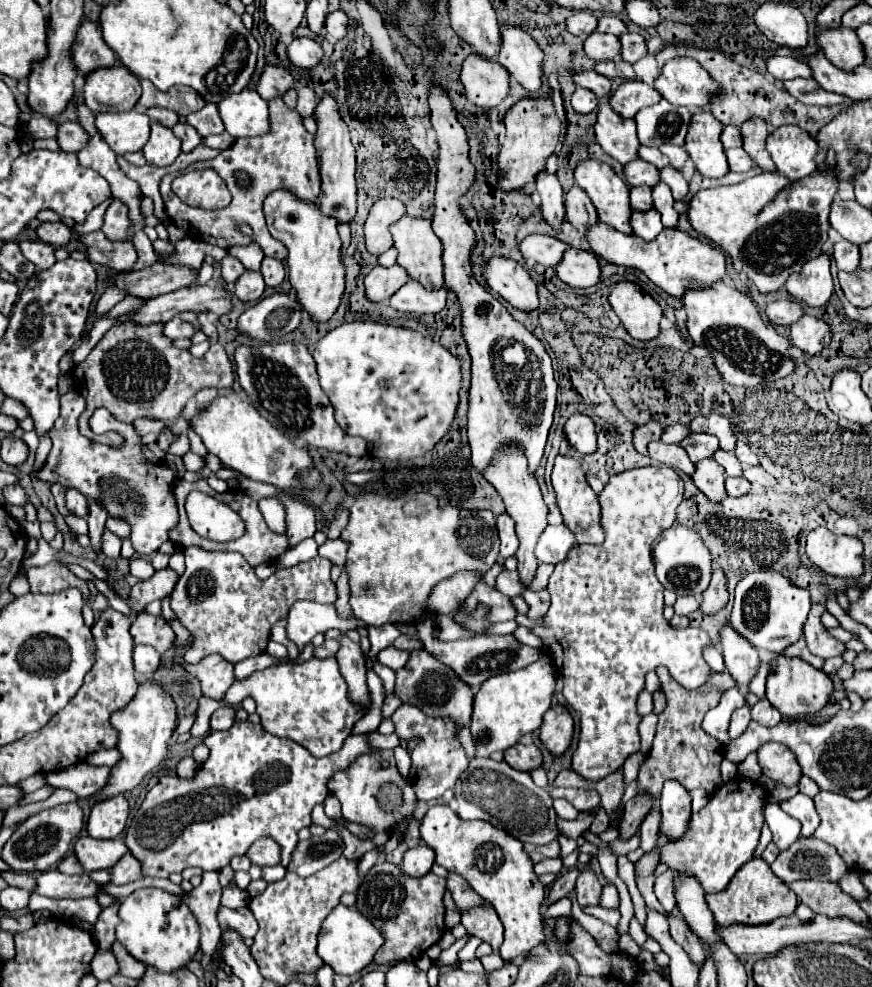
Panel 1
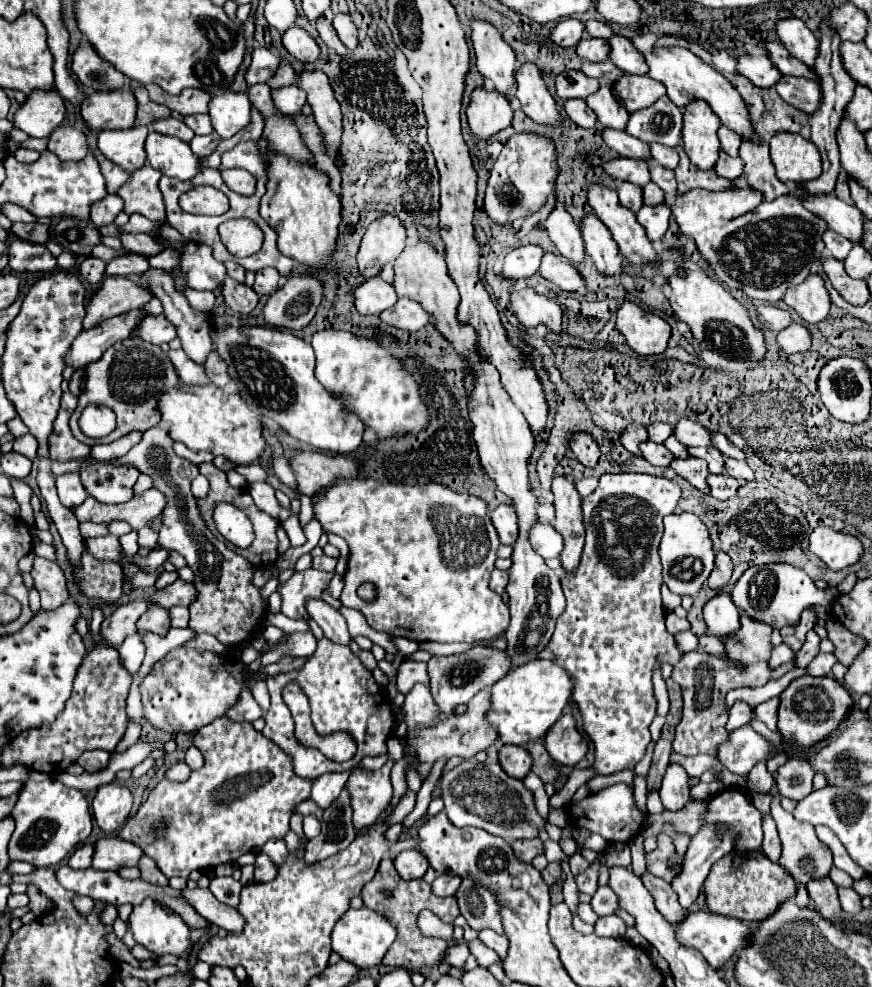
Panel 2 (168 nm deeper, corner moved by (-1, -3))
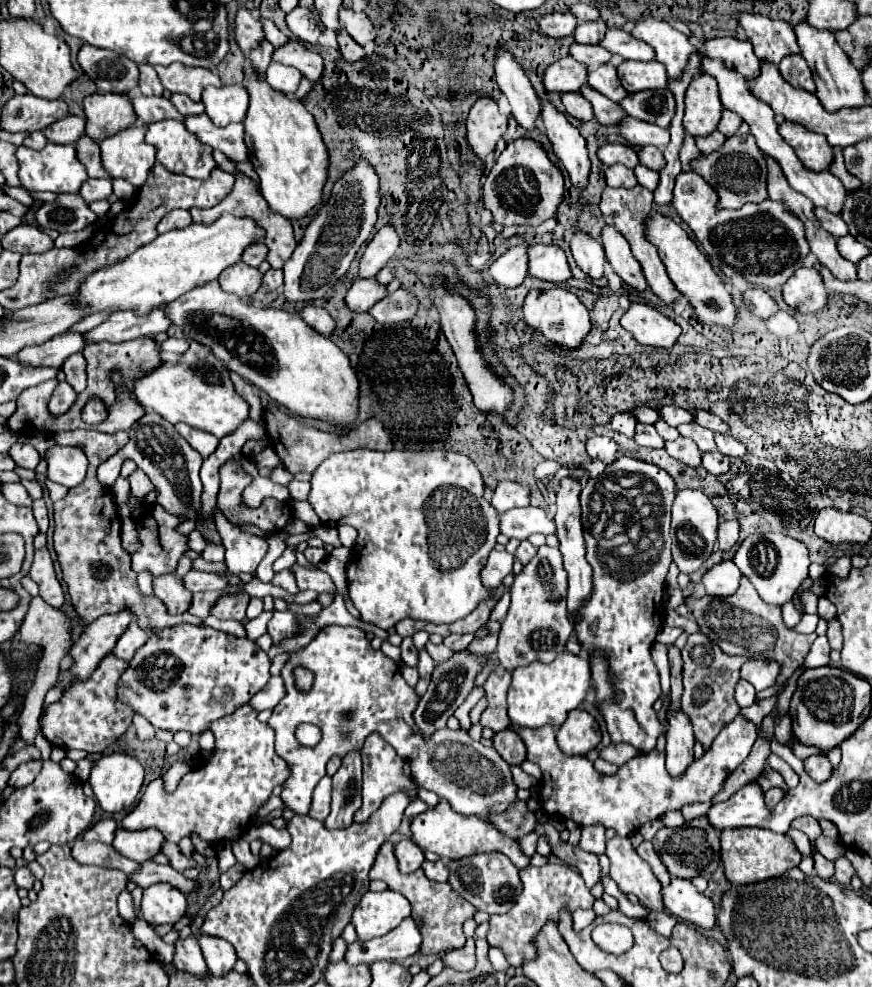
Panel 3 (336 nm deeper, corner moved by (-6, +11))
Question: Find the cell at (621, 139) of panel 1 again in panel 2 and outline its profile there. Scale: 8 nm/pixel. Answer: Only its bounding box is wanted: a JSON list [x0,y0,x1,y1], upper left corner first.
[586,85,630,131]

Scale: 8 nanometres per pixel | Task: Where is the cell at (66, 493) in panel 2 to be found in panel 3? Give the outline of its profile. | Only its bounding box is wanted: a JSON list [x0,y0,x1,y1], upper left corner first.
[45,445,87,487]

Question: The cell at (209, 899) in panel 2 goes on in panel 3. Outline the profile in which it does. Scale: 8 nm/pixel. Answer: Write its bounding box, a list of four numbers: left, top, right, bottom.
[129,861,197,893]

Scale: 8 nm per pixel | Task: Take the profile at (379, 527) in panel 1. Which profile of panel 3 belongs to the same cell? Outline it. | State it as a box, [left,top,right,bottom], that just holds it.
[309,449,499,629]

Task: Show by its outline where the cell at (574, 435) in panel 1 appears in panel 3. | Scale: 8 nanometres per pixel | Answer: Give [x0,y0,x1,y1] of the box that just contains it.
[587,437,619,465]

